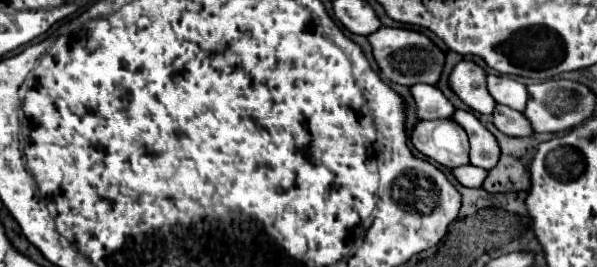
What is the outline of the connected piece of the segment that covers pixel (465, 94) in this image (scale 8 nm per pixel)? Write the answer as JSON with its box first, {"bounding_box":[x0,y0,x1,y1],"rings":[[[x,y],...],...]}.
{"bounding_box":[450,60,496,114],"rings":[[[462,60],[450,74],[450,86],[458,94],[458,98],[474,112],[492,114],[496,100],[488,92],[486,78],[488,74],[482,66],[478,66],[474,60]]]}

